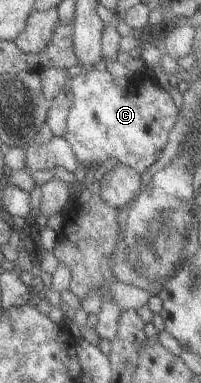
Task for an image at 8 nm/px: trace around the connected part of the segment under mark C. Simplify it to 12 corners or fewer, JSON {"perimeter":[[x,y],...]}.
{"perimeter":[[148,70],[68,80],[63,137],[79,176],[112,157],[137,173],[178,120]]}

